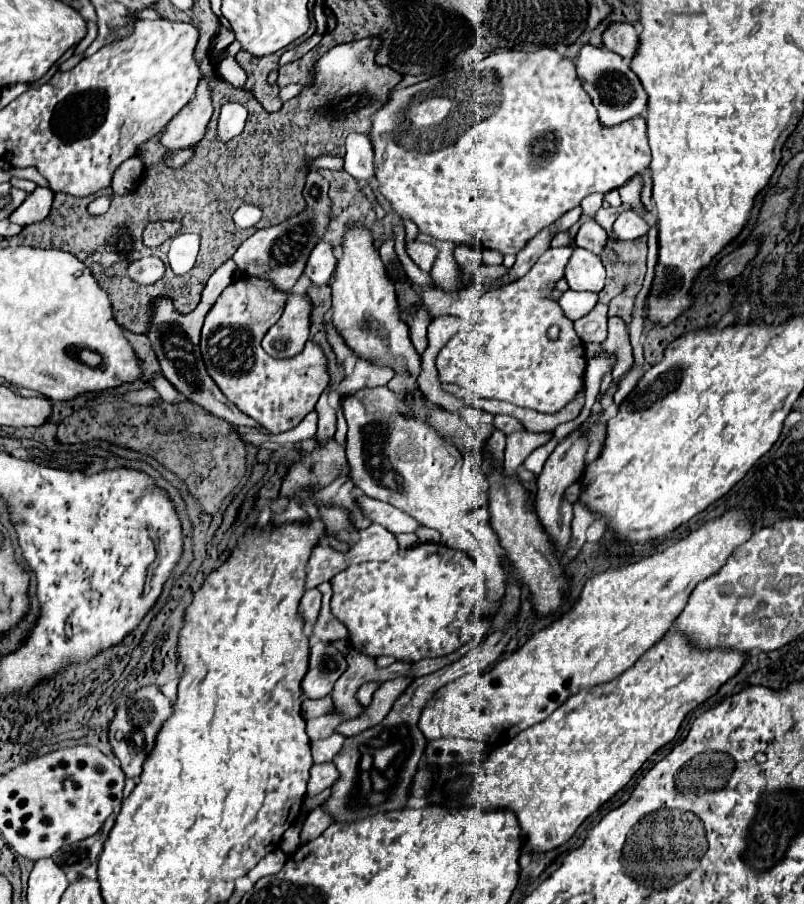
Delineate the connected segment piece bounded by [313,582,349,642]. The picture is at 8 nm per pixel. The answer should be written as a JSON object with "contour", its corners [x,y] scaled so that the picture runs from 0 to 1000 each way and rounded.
{"contour":[[[402,644],[394,652],[400,657],[400,670],[397,684],[389,694],[389,702],[399,710],[417,710],[417,708],[432,708],[434,699],[413,678],[410,678],[410,665],[414,657],[410,644]]]}

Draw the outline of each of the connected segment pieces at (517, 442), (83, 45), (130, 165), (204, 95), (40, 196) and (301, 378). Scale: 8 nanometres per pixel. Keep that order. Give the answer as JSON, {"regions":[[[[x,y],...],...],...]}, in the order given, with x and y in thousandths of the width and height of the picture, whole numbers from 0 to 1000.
{"regions":[[[[638,478],[631,482],[628,493],[628,518],[641,522],[646,513],[673,491],[678,491],[688,480],[663,480],[663,478]]],[[[111,22],[111,24],[108,24],[108,38],[106,38],[106,42],[98,46],[98,51],[93,53],[93,58],[96,58],[96,60],[103,60],[103,58],[108,55],[108,51],[118,44],[118,40],[121,40],[121,27]]],[[[163,175],[163,177],[155,177],[150,184],[148,184],[141,194],[138,207],[143,210],[143,215],[160,215],[163,210],[168,210],[173,197],[175,197],[175,190],[178,190],[178,181],[173,175]]],[[[250,86],[243,108],[208,137],[200,159],[213,168],[240,162],[252,153],[262,126],[265,126],[265,117],[262,117],[257,88]]],[[[46,206],[31,219],[31,223],[16,235],[16,246],[24,250],[36,250],[41,246],[51,246],[61,237],[63,223],[66,223],[66,212],[61,208]]],[[[297,305],[292,314],[285,314],[275,323],[272,332],[255,350],[250,367],[250,392],[260,416],[300,456],[320,465],[337,480],[367,473],[387,454],[392,454],[397,438],[409,423],[402,387],[392,378],[384,376],[374,392],[354,398],[337,396],[325,385],[327,372],[352,347],[357,330],[359,325],[347,323],[335,310]]]]}

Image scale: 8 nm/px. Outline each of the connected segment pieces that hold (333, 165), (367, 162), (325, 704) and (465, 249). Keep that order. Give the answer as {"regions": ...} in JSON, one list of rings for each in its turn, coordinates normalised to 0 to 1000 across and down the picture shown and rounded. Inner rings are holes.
{"regions":[[[[399,173],[399,175],[394,175],[394,177],[388,177],[382,181],[384,188],[399,187],[399,186],[409,186],[409,188],[427,188],[427,175],[422,175],[422,173]]],[[[437,148],[429,155],[429,188],[439,197],[464,199],[464,164],[454,148]]],[[[404,770],[404,772],[397,772],[397,774],[384,774],[379,772],[377,774],[377,792],[384,796],[384,794],[394,794],[394,792],[402,792],[404,788],[412,788],[412,770]]],[[[568,272],[563,277],[563,283],[573,296],[573,301],[591,301],[596,299],[598,294],[598,281],[591,277],[591,274],[583,274],[583,272]]]]}

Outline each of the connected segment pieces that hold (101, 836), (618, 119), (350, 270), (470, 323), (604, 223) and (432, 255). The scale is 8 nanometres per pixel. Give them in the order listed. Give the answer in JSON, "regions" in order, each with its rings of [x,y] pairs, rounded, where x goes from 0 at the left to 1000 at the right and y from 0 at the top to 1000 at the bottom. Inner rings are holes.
{"regions":[[[[136,914],[126,916],[118,925],[113,927],[106,927],[101,931],[93,931],[93,934],[86,934],[86,936],[78,936],[73,938],[73,942],[66,945],[66,951],[68,956],[86,969],[93,969],[93,967],[101,967],[111,956],[116,956],[123,945],[128,942],[128,934],[133,929],[133,923],[136,923]]],[[[728,49],[715,64],[715,73],[718,73],[718,84],[725,93],[725,100],[735,106],[735,111],[745,124],[748,137],[765,139],[787,128],[802,126],[805,104],[802,104],[792,82],[782,75],[782,69],[777,64],[772,64],[770,60],[765,60],[760,55],[752,55],[752,53],[748,55],[743,51]]],[[[437,252],[427,268],[427,283],[422,285],[414,312],[412,358],[424,369],[429,381],[444,396],[466,398],[466,403],[486,403],[491,414],[509,412],[521,418],[524,392],[511,381],[509,365],[494,347],[494,325],[481,305],[471,281],[464,274],[464,263],[454,252]]],[[[683,274],[678,277],[663,296],[646,310],[608,321],[603,327],[596,330],[596,336],[583,354],[573,356],[571,367],[549,385],[544,392],[544,412],[549,423],[563,423],[596,440],[616,440],[628,442],[641,449],[663,451],[675,458],[695,456],[705,449],[725,429],[725,412],[728,412],[728,383],[718,372],[713,356],[700,350],[695,336],[685,330],[690,312],[700,305],[700,296],[710,283],[710,274]],[[693,358],[698,369],[693,376],[680,374],[683,361]]],[[[772,226],[770,230],[746,230],[740,237],[740,244],[754,254],[759,264],[765,263],[765,261],[761,261],[761,249],[775,232],[780,232],[777,226]]],[[[514,268],[514,270],[506,270],[506,281],[524,299],[534,301],[546,281],[546,274],[536,270],[526,270],[526,268]]]]}

